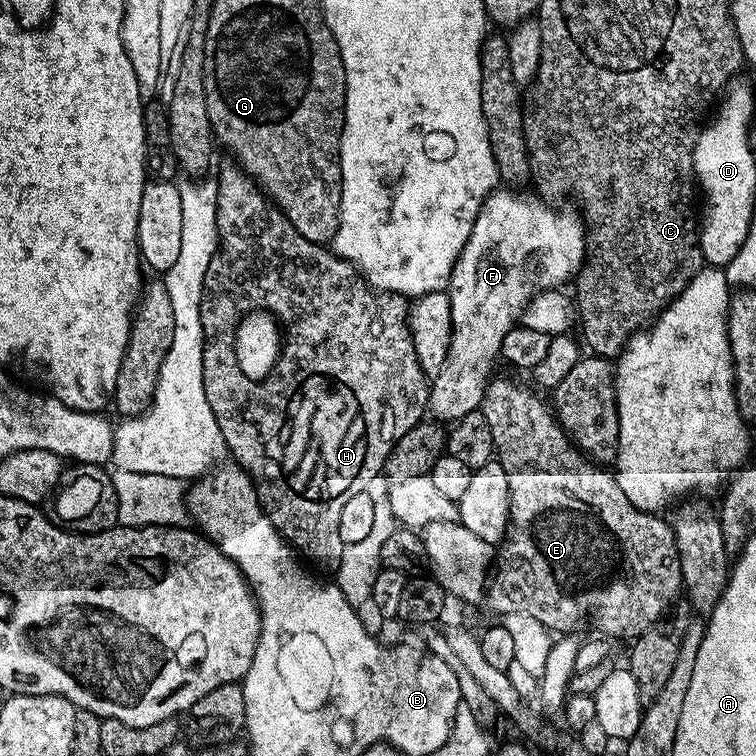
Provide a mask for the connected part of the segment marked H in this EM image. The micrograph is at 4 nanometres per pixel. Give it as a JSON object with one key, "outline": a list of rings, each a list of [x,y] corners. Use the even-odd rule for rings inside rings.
{"outline":[[[229,162],[224,169],[221,170],[220,176],[215,177],[216,181],[216,234],[218,237],[218,247],[214,258],[210,262],[210,266],[206,270],[206,278],[204,279],[204,287],[200,298],[200,334],[202,337],[202,358],[200,359],[200,373],[202,374],[202,386],[206,390],[206,402],[210,402],[210,410],[214,410],[214,418],[218,430],[222,434],[227,451],[232,451],[232,456],[237,465],[243,471],[252,477],[252,483],[256,490],[256,498],[260,501],[260,505],[264,507],[264,513],[270,518],[270,522],[275,526],[277,532],[288,541],[289,545],[305,561],[313,560],[320,568],[325,568],[328,574],[335,573],[340,567],[340,559],[344,553],[344,543],[339,534],[339,523],[341,521],[342,508],[354,494],[369,491],[373,486],[372,479],[383,473],[386,458],[391,454],[392,447],[398,440],[418,423],[425,419],[426,409],[428,407],[428,389],[430,387],[429,377],[425,376],[420,369],[420,363],[416,357],[416,351],[412,345],[412,334],[408,331],[408,317],[410,315],[410,304],[404,296],[400,294],[377,294],[366,283],[361,271],[356,265],[350,261],[337,256],[335,252],[329,250],[325,245],[315,244],[306,238],[302,238],[302,234],[298,234],[298,230],[294,230],[294,226],[290,226],[290,222],[281,214],[279,208],[270,206],[269,197],[265,196],[260,190],[260,185],[244,173],[243,168],[235,163]],[[253,310],[267,310],[285,329],[292,328],[296,324],[296,328],[300,331],[300,340],[296,336],[287,337],[286,343],[283,345],[280,359],[276,361],[275,369],[271,374],[280,384],[286,382],[284,388],[288,388],[290,382],[302,382],[302,388],[296,390],[296,414],[294,414],[294,422],[292,424],[302,424],[292,428],[292,432],[300,434],[297,442],[288,444],[288,452],[264,452],[264,444],[260,444],[260,440],[256,440],[256,444],[248,444],[248,440],[244,440],[244,436],[248,436],[248,432],[244,432],[244,428],[240,428],[240,412],[244,412],[244,404],[248,404],[248,400],[252,396],[240,396],[240,375],[242,370],[236,365],[236,331],[240,325],[240,321]]]}

